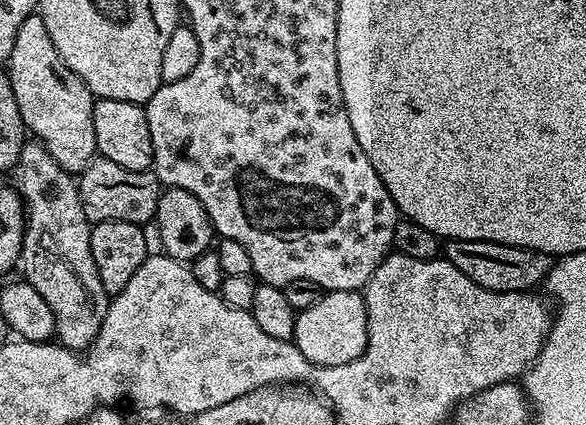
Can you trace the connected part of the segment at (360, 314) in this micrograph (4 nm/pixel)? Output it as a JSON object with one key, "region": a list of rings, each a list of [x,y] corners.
{"region":[[[324,291],[313,306],[298,309],[293,343],[295,351],[305,354],[316,368],[345,366],[345,362],[356,360],[367,345],[367,307],[362,291]]]}

